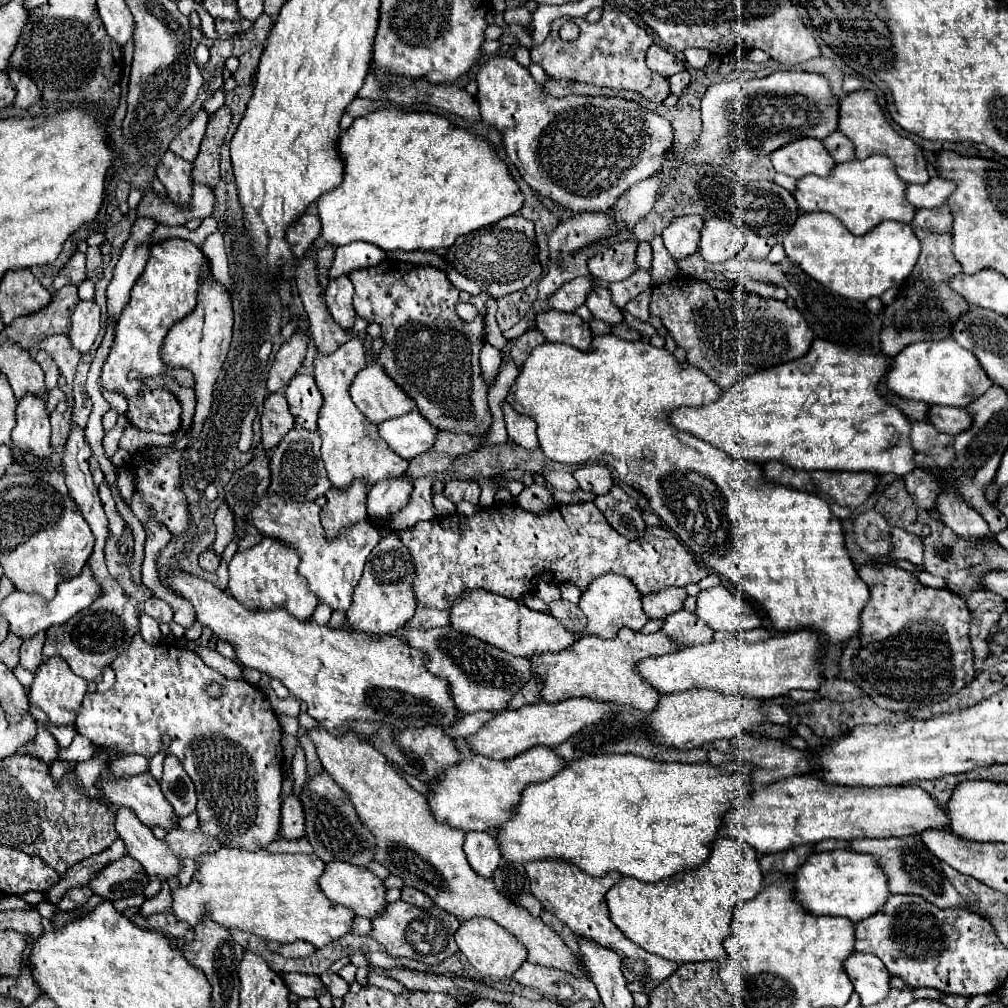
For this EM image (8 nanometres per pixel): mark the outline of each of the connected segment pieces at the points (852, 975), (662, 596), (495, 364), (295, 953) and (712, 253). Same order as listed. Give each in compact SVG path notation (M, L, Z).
M853 952L845 960L845 972L861 998L861 1004L881 1002L889 992L889 972L875 954Z
M671 588L671 590L663 590L657 594L647 594L641 598L643 610L651 620L663 620L667 614L681 610L683 600L687 598L683 588Z
M485 344L481 350L481 368L483 368L483 378L487 384L495 378L499 366L501 366L501 352L493 348L491 344Z
M291 942L291 944L283 944L277 948L277 952L285 958L307 958L307 954L315 952L315 946L311 946L309 942Z
M709 218L701 230L697 252L705 262L725 262L745 246L743 232L737 224L723 218Z

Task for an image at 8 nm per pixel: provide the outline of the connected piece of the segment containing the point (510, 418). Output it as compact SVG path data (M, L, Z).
M503 402L503 412L505 412L505 422L507 422L507 434L525 450L539 448L539 440L535 434L535 422L527 416L517 414L507 402Z

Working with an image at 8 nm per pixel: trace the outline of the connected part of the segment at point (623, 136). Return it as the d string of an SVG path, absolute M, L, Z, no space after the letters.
M493 56L477 72L477 102L481 108L481 118L487 126L499 130L503 138L503 148L511 164L519 170L523 180L561 206L573 212L607 212L615 202L637 182L643 182L659 172L663 154L673 142L671 124L643 110L635 102L621 98L591 98L591 96L567 96L553 98L541 92L541 86L531 78L529 70L521 66L515 58Z

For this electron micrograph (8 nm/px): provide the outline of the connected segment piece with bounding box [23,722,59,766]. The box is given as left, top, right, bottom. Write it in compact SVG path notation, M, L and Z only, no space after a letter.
M37 722L37 734L33 740L29 740L25 746L23 746L25 754L31 754L33 758L45 762L45 764L53 764L55 760L59 760L59 744L57 740L53 738L53 734L47 730L45 724Z

